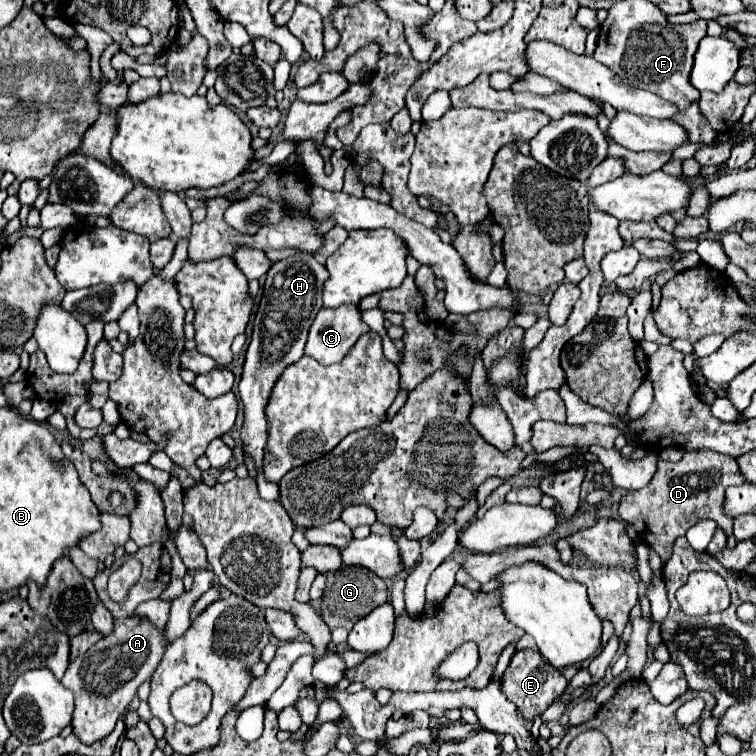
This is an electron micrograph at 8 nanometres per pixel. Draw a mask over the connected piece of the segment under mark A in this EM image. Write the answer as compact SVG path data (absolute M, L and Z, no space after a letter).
M128 616L114 622L110 636L104 636L86 654L70 662L60 682L74 694L76 710L72 726L74 736L78 736L82 744L104 740L114 730L116 722L126 714L132 698L136 696L138 686L152 680L166 646L166 628L158 628L146 616Z

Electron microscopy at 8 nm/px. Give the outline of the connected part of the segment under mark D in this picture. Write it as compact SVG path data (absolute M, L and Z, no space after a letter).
M704 448L692 450L686 452L680 462L660 460L652 482L642 490L626 492L620 500L618 512L624 522L632 522L636 526L638 536L658 552L662 562L666 562L670 558L670 544L700 520L716 520L726 536L732 536L732 518L722 514L722 500L728 486L740 484L744 484L744 476L736 458Z

